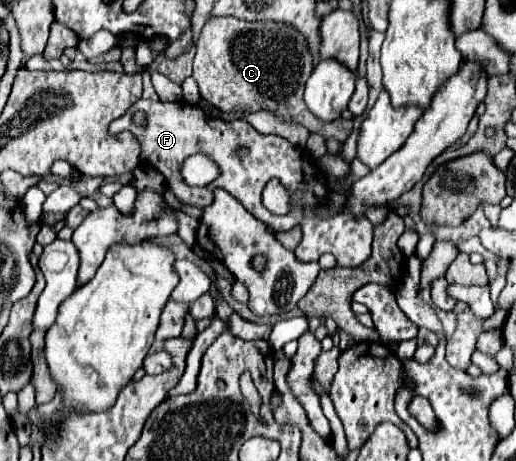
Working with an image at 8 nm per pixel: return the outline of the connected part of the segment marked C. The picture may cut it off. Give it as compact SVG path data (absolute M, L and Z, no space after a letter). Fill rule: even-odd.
M209 17L195 47L197 55L193 61L193 79L199 85L201 97L213 107L221 107L223 113L245 115L267 109L289 123L299 123L311 133L319 133L325 139L333 137L339 143L343 143L353 131L351 119L323 123L321 131L321 121L307 109L303 101L303 87L313 69L311 55L305 37L293 27L271 21L249 23L233 17Z

